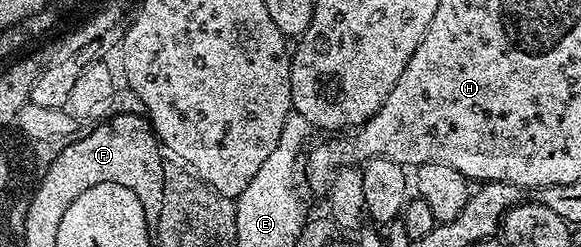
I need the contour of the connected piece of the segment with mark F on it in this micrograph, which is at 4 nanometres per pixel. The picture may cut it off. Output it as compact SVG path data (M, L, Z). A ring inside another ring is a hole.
M117 115L108 116L106 120L96 129L89 130L84 137L76 136L62 146L67 153L67 169L71 167L73 179L85 179L85 185L121 183L121 187L129 187L129 191L133 191L133 195L137 195L137 199L141 201L148 226L154 227L161 214L165 180L165 153L159 144L159 138L155 136L155 130L146 116Z

